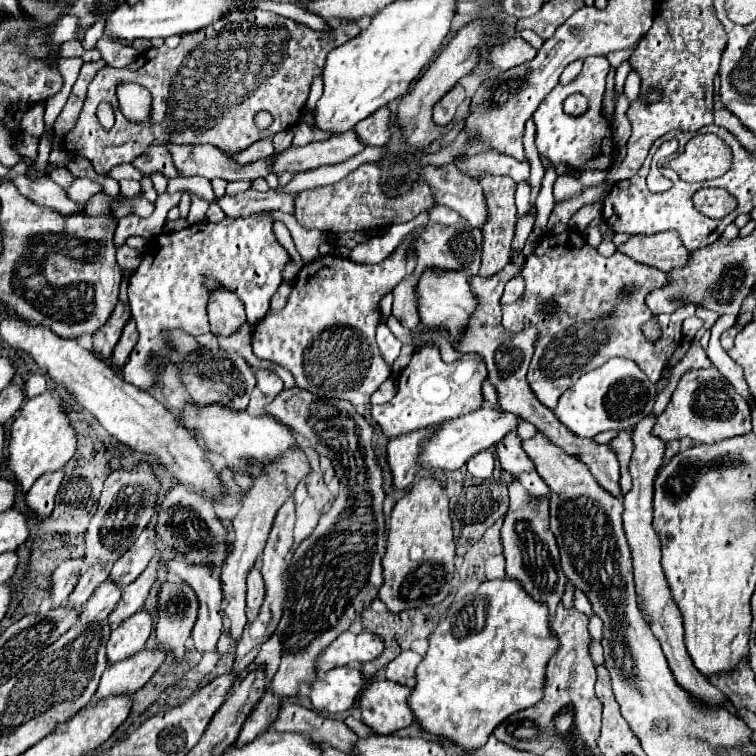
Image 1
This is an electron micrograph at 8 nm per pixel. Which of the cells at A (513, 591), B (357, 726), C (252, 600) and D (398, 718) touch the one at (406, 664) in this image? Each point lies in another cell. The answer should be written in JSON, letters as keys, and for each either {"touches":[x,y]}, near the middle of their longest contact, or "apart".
{"A":{"touches":[415,674]},"B":"apart","C":"apart","D":{"touches":[399,683]}}

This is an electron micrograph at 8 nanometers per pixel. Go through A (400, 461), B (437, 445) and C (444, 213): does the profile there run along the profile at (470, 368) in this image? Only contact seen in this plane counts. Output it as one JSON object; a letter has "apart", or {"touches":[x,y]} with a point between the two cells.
{"A":{"touches":[413,431]},"B":{"touches":[461,415]},"C":"apart"}

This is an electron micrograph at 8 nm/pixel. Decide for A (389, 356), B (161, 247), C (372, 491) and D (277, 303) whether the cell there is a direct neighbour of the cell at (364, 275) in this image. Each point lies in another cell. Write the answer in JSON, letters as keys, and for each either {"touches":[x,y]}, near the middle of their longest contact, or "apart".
{"A":{"touches":[378,346]},"B":{"touches":[261,319]},"C":{"touches":[325,396]},"D":{"touches":[287,298]}}

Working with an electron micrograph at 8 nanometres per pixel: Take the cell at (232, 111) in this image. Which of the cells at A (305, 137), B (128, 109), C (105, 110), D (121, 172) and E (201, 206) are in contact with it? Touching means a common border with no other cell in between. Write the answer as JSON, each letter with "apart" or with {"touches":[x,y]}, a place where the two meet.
{"A":{"touches":[298,118]},"B":{"touches":[118,102]},"C":{"touches":[113,114]},"D":{"touches":[117,165]},"E":"apart"}

